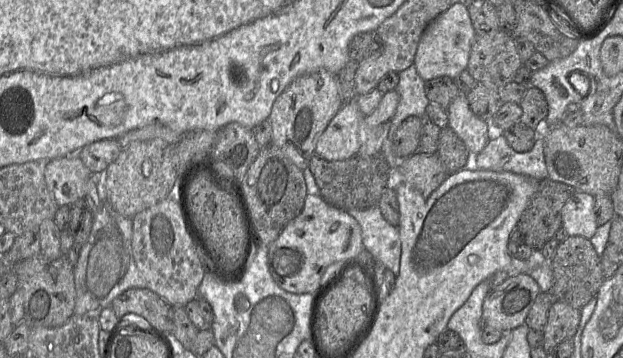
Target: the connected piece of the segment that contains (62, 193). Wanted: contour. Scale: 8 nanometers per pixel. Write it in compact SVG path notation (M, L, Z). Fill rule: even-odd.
M78 155L47 161L44 170L46 184L59 207L84 199L86 184L92 175Z

